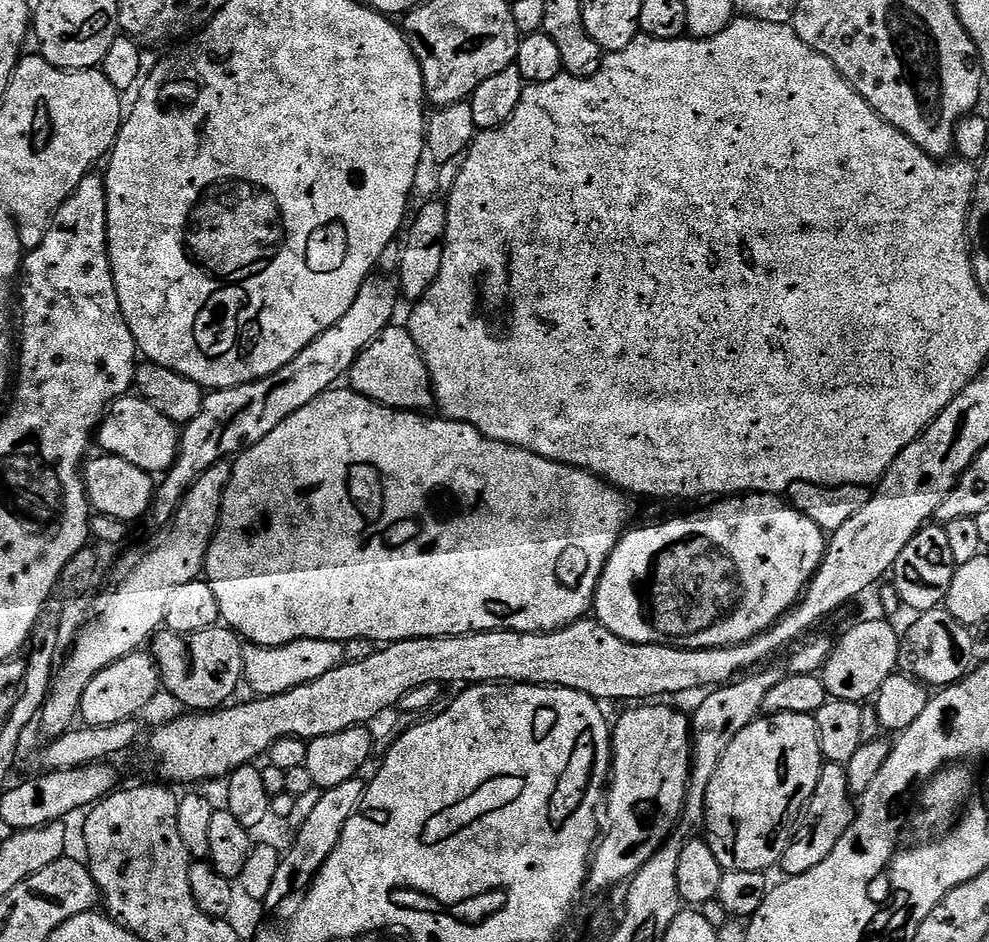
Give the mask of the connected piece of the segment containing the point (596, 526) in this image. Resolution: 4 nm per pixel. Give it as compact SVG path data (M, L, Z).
M337 386L328 392L318 394L318 398L314 398L314 402L310 402L307 406L302 406L302 410L290 414L290 418L286 418L286 422L282 422L282 426L274 426L274 430L270 430L270 434L266 434L266 438L262 438L262 442L245 448L239 456L235 457L232 464L232 477L222 502L220 524L216 528L208 557L204 563L204 576L210 590L214 590L214 598L218 598L220 618L227 627L231 628L237 636L243 638L247 643L258 646L286 646L290 642L298 642L306 638L339 640L341 642L347 642L354 638L366 638L383 646L396 644L400 640L421 640L435 636L461 636L471 632L502 632L505 630L510 632L553 632L555 628L565 628L567 624L574 624L589 615L596 599L596 587L600 581L602 570L621 536L629 527L628 504L624 501L627 500L625 493L621 492L619 488L613 488L611 484L607 484L600 477L595 476L592 472L587 472L584 468L575 468L572 464L560 464L556 460L547 460L525 448L491 440L469 424L432 415L419 412L397 412L395 408L375 404L370 398L352 391L351 387Z

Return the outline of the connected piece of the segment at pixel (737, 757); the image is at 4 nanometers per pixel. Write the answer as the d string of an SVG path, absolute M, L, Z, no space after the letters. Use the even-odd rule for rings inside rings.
M806 714L761 715L753 724L746 726L746 730L742 730L734 742L730 742L730 750L722 754L722 762L718 762L714 778L710 778L704 803L706 839L714 850L714 858L718 858L725 872L754 870L767 873L768 868L775 864L777 867L783 861L798 817L814 794L814 786L818 786L818 778L825 763L816 717Z

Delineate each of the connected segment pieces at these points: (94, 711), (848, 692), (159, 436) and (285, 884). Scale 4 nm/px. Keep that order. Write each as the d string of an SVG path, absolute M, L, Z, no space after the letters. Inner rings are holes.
M151 651L132 652L126 658L106 666L86 686L86 694L82 694L82 706L79 719L87 726L110 726L114 722L131 720L139 717L139 712L161 691L160 667L156 665L156 657Z
M887 619L864 620L844 637L835 641L830 658L824 663L822 675L829 697L834 700L868 702L879 692L882 682L897 671L900 662L901 633L891 628Z
M138 394L119 396L104 413L99 428L94 433L95 443L100 444L99 451L118 458L126 458L138 470L153 474L163 474L172 467L176 455L180 453L181 429L166 414L154 410Z
M363 779L347 780L339 786L325 788L320 792L318 802L314 802L314 810L310 810L310 818L302 822L296 829L296 837L292 840L288 852L283 853L278 874L274 874L274 883L270 885L267 907L276 908L284 904L295 892L307 893L313 880L322 870L322 866L330 858L330 854L338 846L344 823L357 812L364 797L366 784Z

